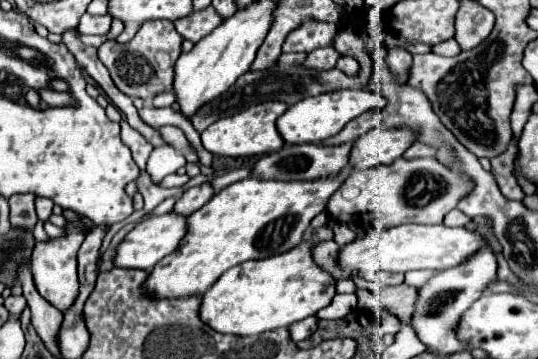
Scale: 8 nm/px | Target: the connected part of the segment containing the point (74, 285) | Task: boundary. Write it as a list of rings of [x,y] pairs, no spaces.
[[[67,229],[67,237],[51,239],[49,243],[37,243],[31,257],[31,273],[35,287],[43,299],[47,299],[53,307],[65,313],[79,295],[79,279],[77,279],[77,251],[83,243],[83,235],[77,229]]]

